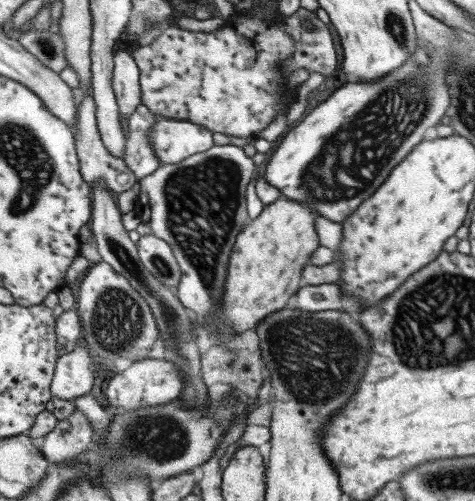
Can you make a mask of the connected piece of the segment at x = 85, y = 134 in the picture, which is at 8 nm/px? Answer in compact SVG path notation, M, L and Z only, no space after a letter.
M88 95L79 105L78 119L76 121L77 125L74 134L77 138L77 149L79 150L84 180L90 184L102 181L114 194L132 190L136 184L139 184L139 179L126 164L126 161L123 158L120 159L114 156L106 148L99 131L99 126L97 125L97 105L92 95Z

